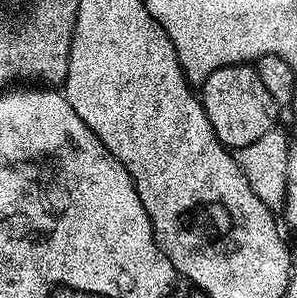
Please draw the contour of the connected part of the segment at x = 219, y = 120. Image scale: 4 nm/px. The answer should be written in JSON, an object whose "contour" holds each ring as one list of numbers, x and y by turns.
{"contour":[[232,63,212,71,204,83,200,84,199,98,207,113,207,121,211,121,211,129,215,129,224,147,246,147,278,126,277,102,271,93,267,93,263,81,259,81,256,66,248,63]]}

